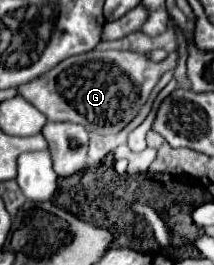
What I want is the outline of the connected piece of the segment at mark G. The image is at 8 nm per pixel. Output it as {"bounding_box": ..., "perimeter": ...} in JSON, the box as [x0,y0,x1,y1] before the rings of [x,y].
{"bounding_box":[17,50,179,134],"perimeter":[[[89,50],[53,66],[49,72],[17,86],[17,94],[31,102],[49,122],[75,122],[87,132],[115,134],[123,130],[147,102],[153,86],[165,70],[175,70],[179,52],[155,64],[141,52]]]}

